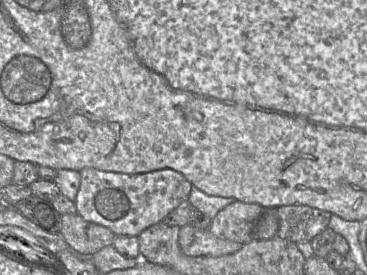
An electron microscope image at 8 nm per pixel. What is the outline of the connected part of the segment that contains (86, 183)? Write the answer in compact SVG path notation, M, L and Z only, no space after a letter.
M83 168L75 199L77 213L86 221L109 228L116 236L137 236L160 223L171 211L188 201L192 184L178 171L160 169L145 173L125 174Z

